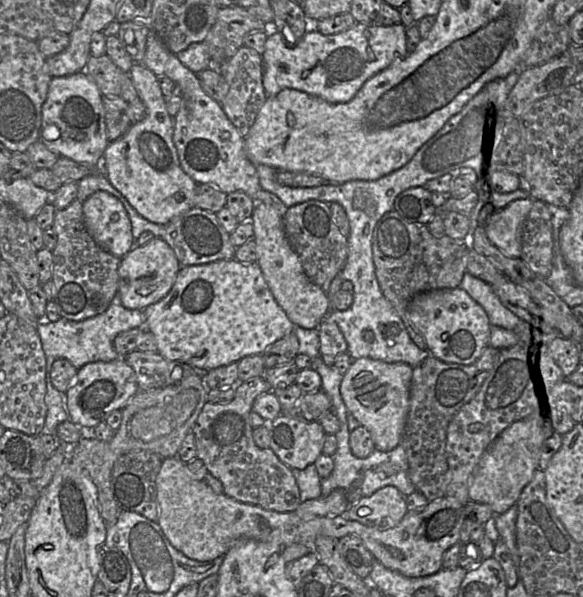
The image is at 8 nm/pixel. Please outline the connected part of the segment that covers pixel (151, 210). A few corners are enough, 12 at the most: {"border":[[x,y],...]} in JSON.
{"border":[[129,75],[146,116],[108,144],[101,172],[143,218],[195,207],[157,75]]}

